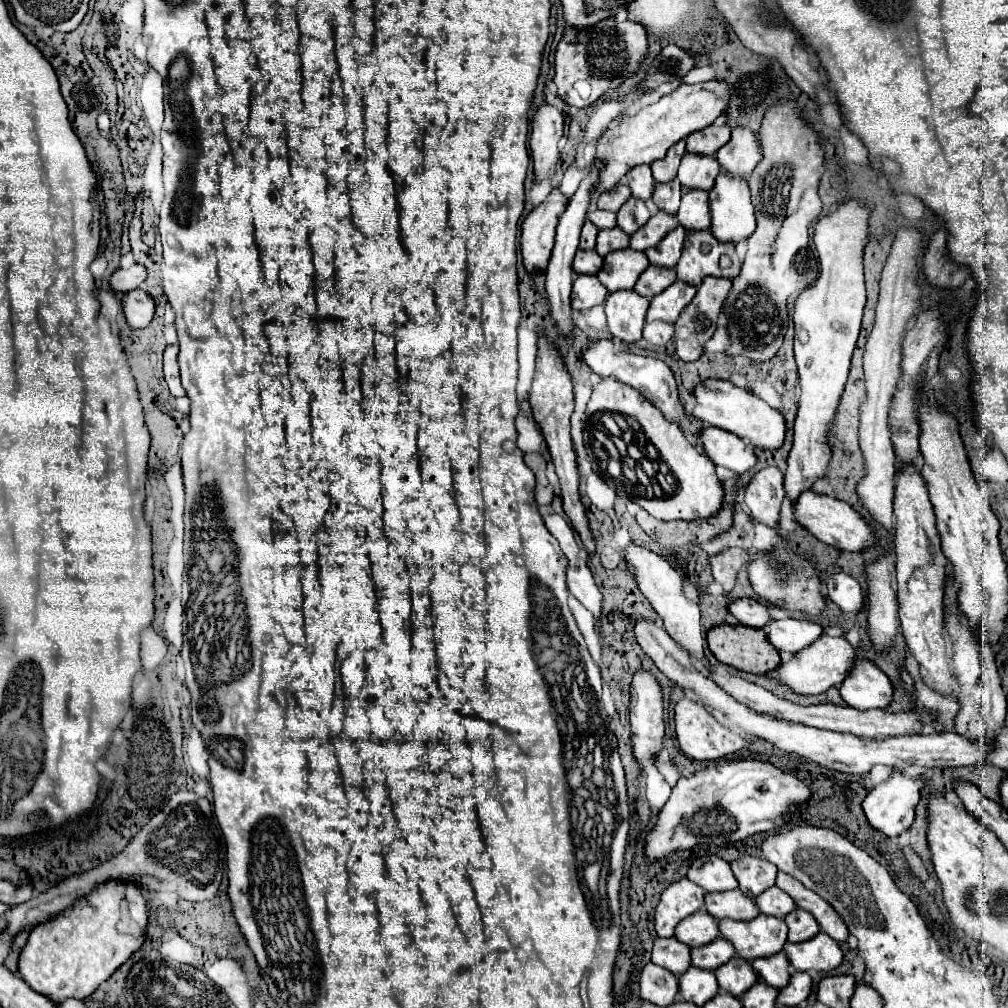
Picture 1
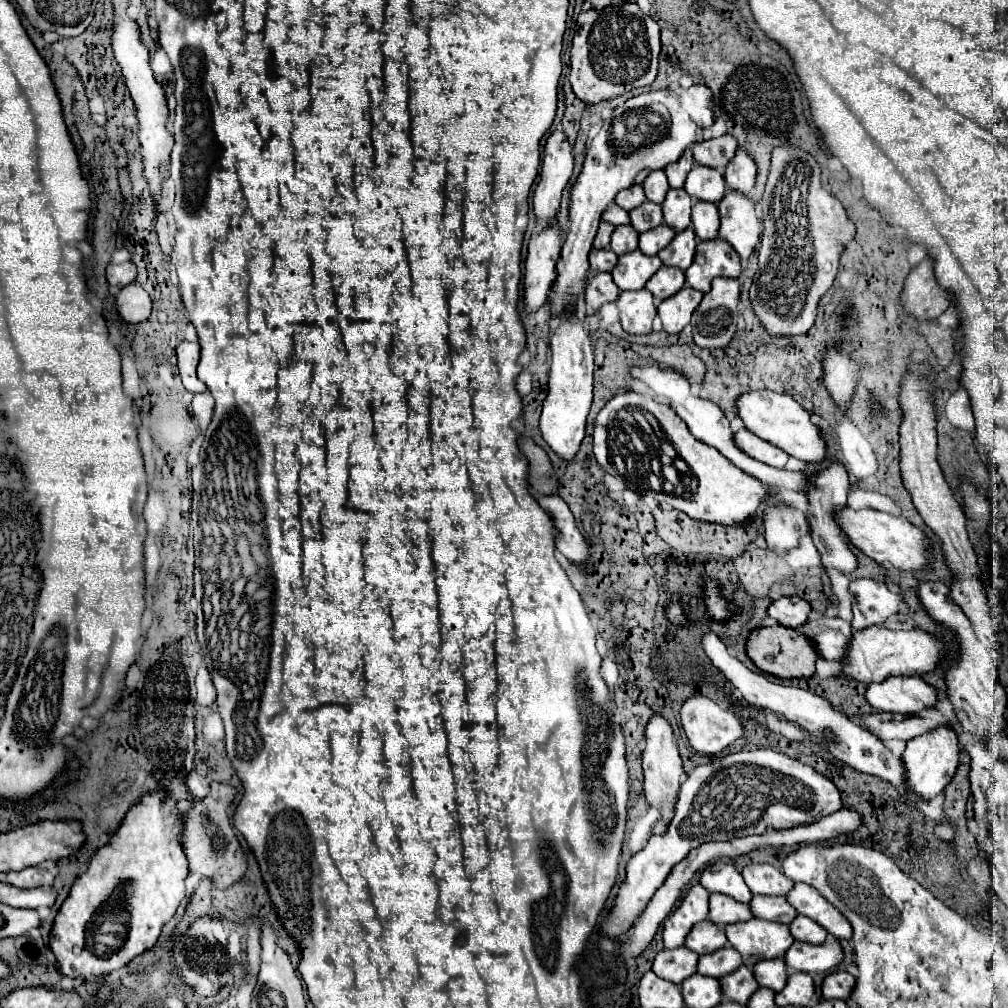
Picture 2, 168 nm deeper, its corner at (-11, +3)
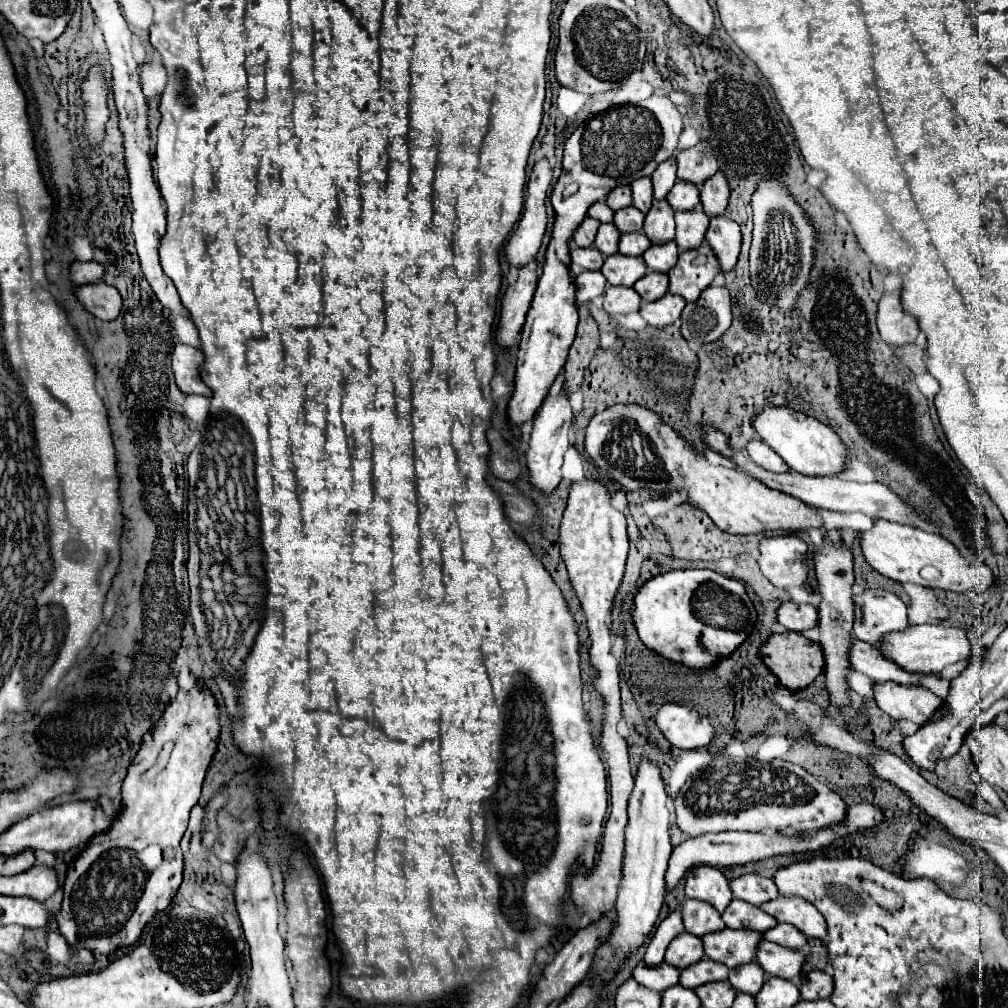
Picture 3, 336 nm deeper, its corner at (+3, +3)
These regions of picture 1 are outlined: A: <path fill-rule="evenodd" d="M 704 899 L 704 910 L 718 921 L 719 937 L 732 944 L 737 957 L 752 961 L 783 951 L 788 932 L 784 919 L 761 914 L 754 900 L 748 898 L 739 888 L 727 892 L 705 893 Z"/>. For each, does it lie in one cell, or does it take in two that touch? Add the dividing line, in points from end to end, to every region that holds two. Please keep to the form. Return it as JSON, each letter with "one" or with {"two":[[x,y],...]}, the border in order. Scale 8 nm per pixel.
{"A":{"two":[[760,914],[749,920],[726,917],[718,921]]}}

